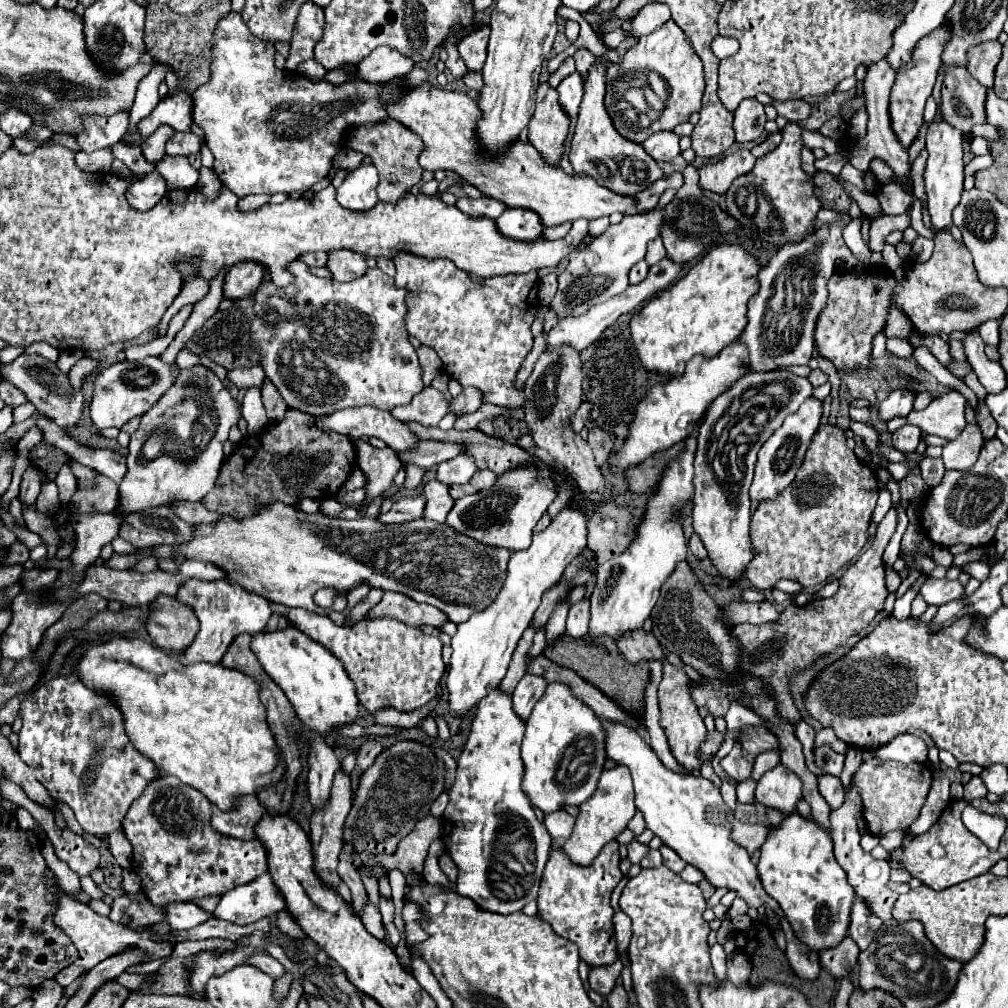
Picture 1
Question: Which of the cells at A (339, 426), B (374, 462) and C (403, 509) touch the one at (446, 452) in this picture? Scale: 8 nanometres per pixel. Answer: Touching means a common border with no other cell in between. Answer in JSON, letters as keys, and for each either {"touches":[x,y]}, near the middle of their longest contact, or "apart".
{"A":{"touches":[409,449]},"B":{"touches":[399,458]},"C":"apart"}

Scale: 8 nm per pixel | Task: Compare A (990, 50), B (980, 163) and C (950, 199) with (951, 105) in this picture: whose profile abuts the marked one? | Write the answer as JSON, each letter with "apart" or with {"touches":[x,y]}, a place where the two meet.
{"A":{"touches":[975,78]},"B":"apart","C":{"touches":[955,127]}}

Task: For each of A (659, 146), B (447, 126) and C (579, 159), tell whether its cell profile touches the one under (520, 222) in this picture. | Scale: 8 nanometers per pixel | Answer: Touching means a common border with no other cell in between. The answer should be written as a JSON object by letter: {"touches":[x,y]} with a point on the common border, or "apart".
{"A":"apart","B":{"touches":[532,211]},"C":"apart"}

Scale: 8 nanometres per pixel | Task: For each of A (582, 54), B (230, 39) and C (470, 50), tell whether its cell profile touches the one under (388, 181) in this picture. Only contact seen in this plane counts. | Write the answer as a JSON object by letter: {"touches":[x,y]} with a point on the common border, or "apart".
{"A":"apart","B":{"touches":[369,122]},"C":"apart"}

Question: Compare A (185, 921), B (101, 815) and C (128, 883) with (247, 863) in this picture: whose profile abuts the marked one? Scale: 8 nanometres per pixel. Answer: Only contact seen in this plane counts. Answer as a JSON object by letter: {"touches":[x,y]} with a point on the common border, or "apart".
{"A":{"touches":[178,900]},"B":{"touches":[136,798]},"C":{"touches":[139,877]}}

